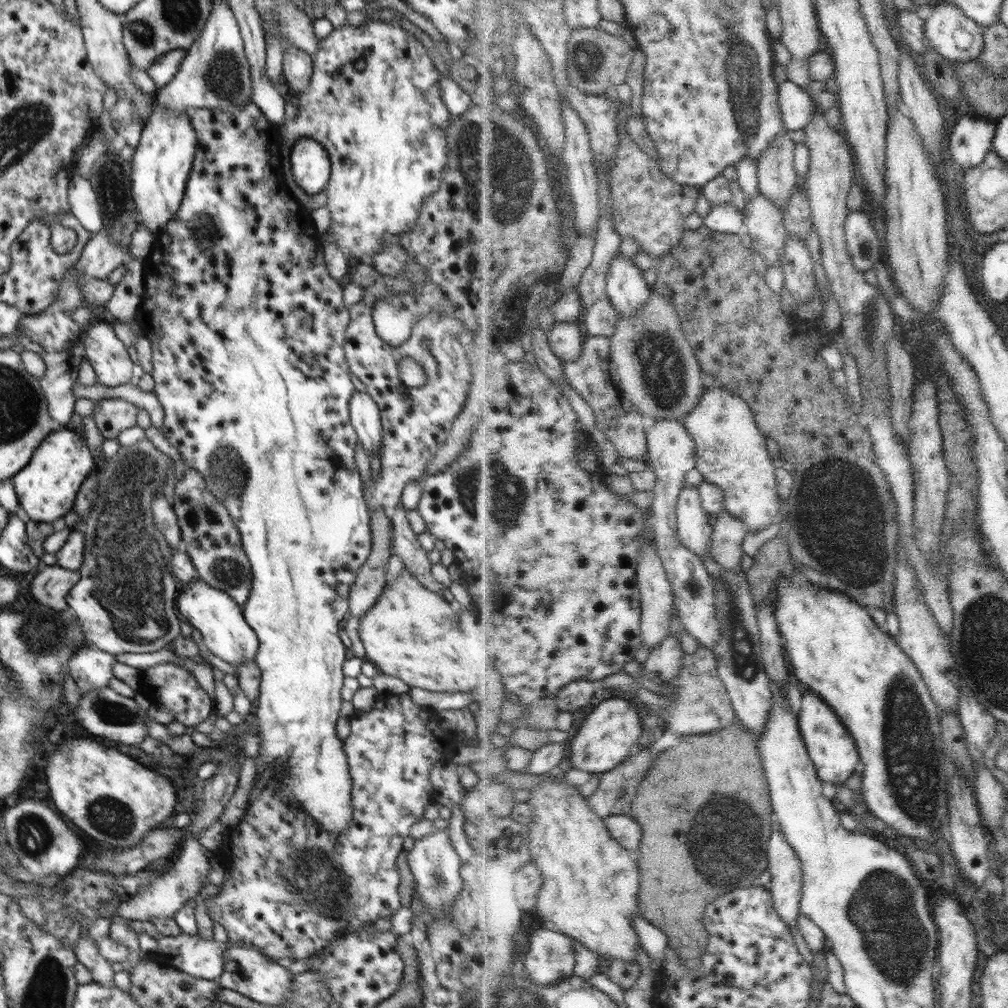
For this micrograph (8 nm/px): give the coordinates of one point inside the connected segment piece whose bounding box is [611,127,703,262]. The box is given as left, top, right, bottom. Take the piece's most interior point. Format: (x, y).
(652, 208)

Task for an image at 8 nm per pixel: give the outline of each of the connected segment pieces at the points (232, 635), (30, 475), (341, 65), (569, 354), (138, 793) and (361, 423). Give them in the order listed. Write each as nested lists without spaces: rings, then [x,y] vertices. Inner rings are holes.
[[[198,578],[190,581],[186,588],[180,589],[176,597],[176,608],[191,626],[197,628],[203,636],[206,652],[212,652],[234,666],[240,666],[246,661],[254,661],[259,649],[256,633],[248,626],[242,606],[236,603],[228,593],[208,585]]]
[[[76,426],[63,427],[52,432],[38,446],[28,466],[24,466],[11,477],[23,515],[34,522],[54,522],[64,518],[74,508],[74,498],[88,478],[90,472],[97,469],[82,432]],[[96,466],[96,468],[94,468]]]
[[[366,19],[359,26],[335,27],[335,29],[326,37],[319,40],[318,51],[313,57],[313,72],[308,84],[308,90],[298,94],[299,105],[298,114],[290,120],[285,120],[279,132],[280,138],[288,143],[288,146],[296,143],[300,137],[312,137],[328,151],[331,162],[331,176],[325,188],[328,197],[326,208],[330,211],[331,223],[326,230],[326,237],[332,237],[340,251],[346,255],[346,258],[356,258],[358,263],[369,262],[372,255],[378,253],[384,243],[390,243],[385,240],[384,234],[398,236],[400,233],[410,231],[420,215],[420,207],[424,198],[433,196],[434,192],[440,187],[440,174],[442,168],[448,163],[448,148],[446,148],[446,127],[450,125],[450,110],[442,100],[442,90],[440,90],[441,69],[435,62],[436,56],[428,49],[428,45],[422,41],[416,40],[402,28],[394,28],[392,24],[378,22],[378,19]]]
[[[557,321],[549,333],[549,341],[554,352],[564,361],[576,361],[583,355],[586,336],[581,321]]]
[[[72,738],[62,744],[51,745],[46,755],[48,763],[45,771],[50,796],[58,812],[68,817],[77,829],[86,832],[104,846],[126,850],[138,845],[144,835],[174,812],[178,789],[166,775],[160,775],[118,749],[106,748],[90,738]]]
[[[358,389],[352,393],[349,401],[350,424],[357,435],[358,443],[366,449],[369,458],[379,454],[383,429],[381,426],[380,410],[376,402],[366,392]]]

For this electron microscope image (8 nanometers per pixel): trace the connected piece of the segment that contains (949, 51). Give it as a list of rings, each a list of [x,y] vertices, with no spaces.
[[[941,2],[934,9],[932,14],[924,20],[926,46],[936,49],[954,64],[978,59],[984,51],[984,26],[965,16],[963,10],[955,2]]]

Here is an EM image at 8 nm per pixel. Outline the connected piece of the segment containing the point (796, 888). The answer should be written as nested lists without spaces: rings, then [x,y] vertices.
[[[781,826],[774,829],[770,839],[769,859],[776,909],[787,924],[799,929],[805,888],[804,865],[798,849]]]

